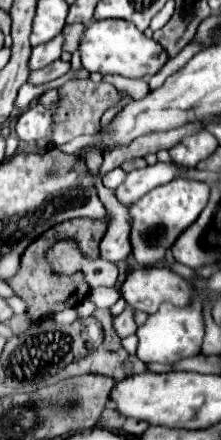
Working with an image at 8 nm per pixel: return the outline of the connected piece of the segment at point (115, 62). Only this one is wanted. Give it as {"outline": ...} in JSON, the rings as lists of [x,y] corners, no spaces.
{"outline":[[[100,20],[100,22],[88,24],[78,50],[82,54],[82,66],[88,72],[120,74],[126,78],[154,76],[168,62],[168,54],[164,54],[164,48],[158,42],[154,42],[152,38],[146,38],[128,20]]]}

